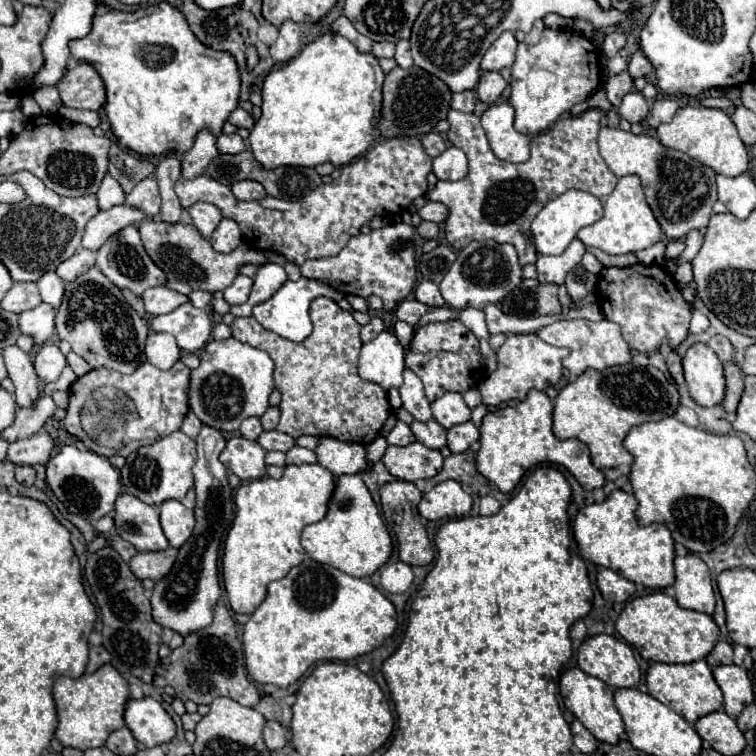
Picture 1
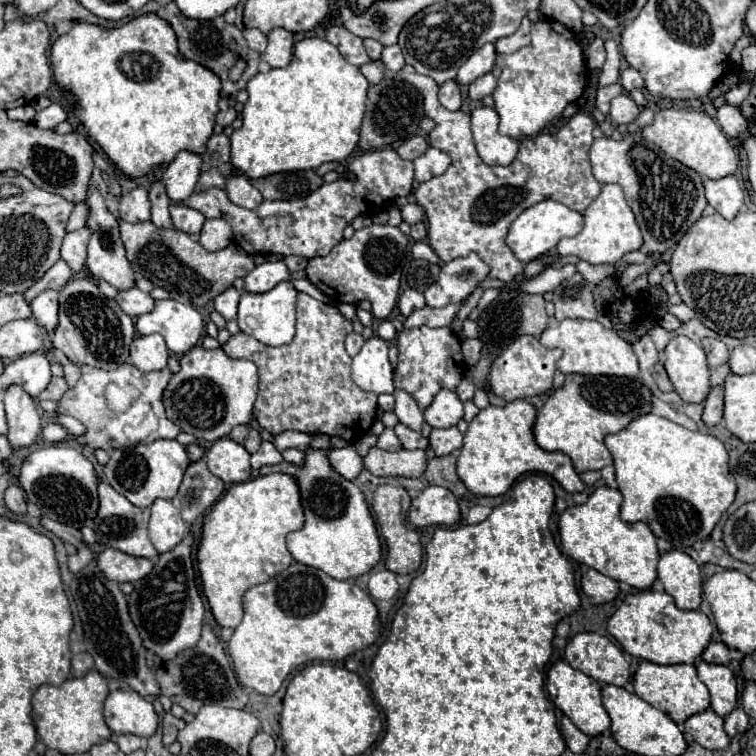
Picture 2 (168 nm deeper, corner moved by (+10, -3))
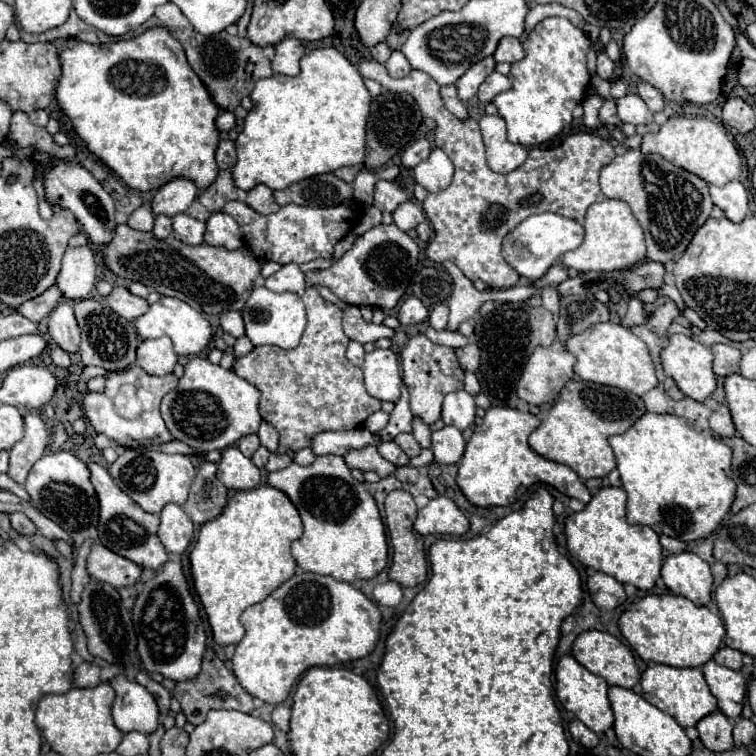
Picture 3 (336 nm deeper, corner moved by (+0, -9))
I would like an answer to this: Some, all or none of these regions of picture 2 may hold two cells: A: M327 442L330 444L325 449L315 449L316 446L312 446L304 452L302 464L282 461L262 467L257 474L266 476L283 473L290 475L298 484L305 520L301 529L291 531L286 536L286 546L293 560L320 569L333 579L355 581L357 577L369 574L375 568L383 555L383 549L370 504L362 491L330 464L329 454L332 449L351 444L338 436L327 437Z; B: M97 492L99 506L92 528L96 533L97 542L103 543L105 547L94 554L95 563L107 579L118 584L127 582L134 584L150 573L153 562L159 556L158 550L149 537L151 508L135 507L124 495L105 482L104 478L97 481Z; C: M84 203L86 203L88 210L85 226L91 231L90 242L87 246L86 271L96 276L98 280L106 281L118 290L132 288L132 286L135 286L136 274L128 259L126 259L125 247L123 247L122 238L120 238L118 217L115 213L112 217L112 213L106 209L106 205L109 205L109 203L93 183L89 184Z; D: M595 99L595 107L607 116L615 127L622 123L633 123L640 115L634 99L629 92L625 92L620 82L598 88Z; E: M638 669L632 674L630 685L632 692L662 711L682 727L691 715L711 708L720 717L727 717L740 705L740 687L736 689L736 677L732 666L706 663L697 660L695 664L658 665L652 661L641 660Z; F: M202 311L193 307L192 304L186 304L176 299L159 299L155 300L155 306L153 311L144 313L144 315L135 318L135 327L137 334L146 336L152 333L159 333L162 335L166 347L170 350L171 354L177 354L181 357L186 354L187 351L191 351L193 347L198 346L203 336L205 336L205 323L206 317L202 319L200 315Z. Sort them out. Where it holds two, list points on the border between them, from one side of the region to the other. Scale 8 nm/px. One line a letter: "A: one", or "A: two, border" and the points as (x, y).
A: one
B: two, border (105, 546), (117, 548), (134, 556), (150, 558), (153, 561)
C: one
D: two, border (624, 92), (618, 94), (609, 103), (608, 115)
E: two, border (695, 664), (697, 676), (709, 693), (710, 707)
F: one

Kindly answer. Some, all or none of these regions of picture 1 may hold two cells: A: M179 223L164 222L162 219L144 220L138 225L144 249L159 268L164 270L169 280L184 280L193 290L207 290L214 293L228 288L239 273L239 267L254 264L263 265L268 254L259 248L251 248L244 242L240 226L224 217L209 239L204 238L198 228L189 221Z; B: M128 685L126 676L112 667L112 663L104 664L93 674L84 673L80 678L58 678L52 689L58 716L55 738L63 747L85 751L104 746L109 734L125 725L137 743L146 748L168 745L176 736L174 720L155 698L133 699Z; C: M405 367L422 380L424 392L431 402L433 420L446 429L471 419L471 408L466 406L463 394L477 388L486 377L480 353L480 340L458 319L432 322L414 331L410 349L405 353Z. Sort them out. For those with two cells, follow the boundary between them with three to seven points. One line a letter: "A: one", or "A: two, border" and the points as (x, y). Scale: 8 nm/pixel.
A: two, border (209, 239), (209, 243), (217, 251), (223, 253), (232, 251), (243, 242)
B: two, border (131, 697), (125, 704), (123, 712), (125, 724)
C: two, border (462, 394), (458, 391), (446, 391), (431, 402)

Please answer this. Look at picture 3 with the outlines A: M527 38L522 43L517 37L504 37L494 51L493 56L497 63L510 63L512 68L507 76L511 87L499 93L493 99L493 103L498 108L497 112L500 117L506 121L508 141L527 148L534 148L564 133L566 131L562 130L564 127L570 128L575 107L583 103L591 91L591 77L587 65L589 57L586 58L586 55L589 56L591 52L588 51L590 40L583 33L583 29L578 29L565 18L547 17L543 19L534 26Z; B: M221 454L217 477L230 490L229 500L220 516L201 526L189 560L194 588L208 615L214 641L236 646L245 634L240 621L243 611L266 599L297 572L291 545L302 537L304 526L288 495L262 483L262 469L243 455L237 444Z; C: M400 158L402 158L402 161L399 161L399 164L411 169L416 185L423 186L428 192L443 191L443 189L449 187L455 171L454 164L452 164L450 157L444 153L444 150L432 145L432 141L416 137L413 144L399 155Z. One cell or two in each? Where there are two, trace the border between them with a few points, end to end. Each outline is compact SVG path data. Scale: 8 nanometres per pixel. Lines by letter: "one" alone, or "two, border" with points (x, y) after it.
A: two, border (523, 43), (523, 57), (511, 64)
B: two, border (261, 482), (253, 488), (240, 489), (230, 493)
C: two, border (434, 147), (426, 158), (411, 169)

